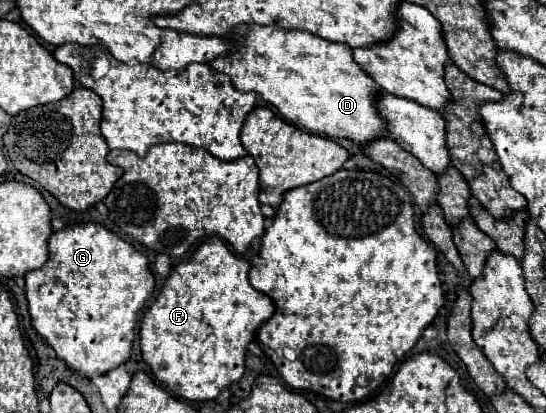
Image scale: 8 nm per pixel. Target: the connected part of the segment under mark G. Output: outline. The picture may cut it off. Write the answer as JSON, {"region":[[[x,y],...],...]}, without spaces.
{"region":[[[93,222],[53,232],[49,238],[47,262],[41,268],[25,274],[25,292],[29,294],[27,298],[33,328],[45,338],[49,346],[53,346],[61,360],[65,360],[77,374],[85,378],[91,378],[93,374],[107,374],[131,358],[135,324],[153,290],[155,278],[147,258],[115,234],[111,248],[111,232],[105,226]]]}

